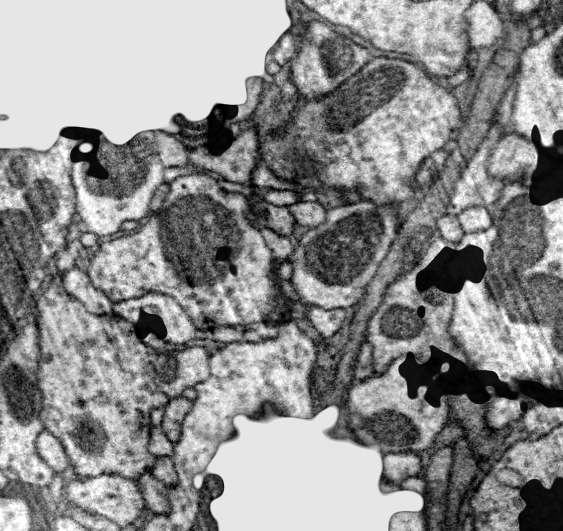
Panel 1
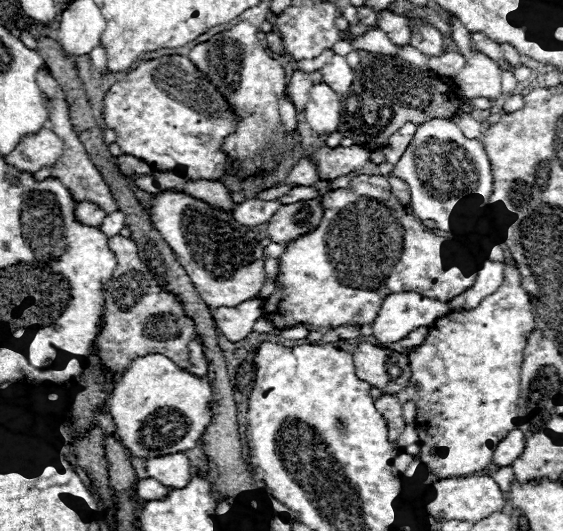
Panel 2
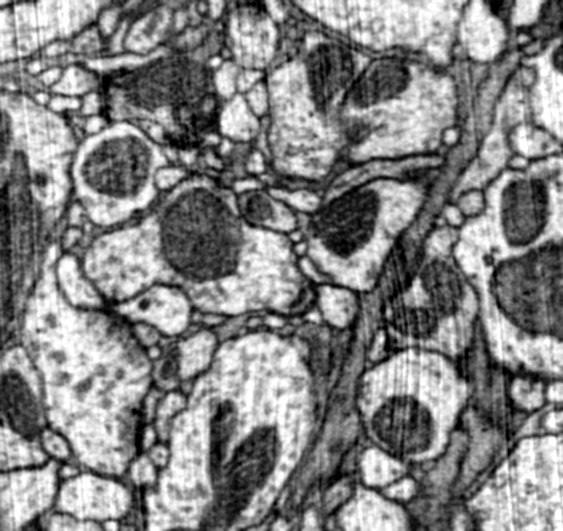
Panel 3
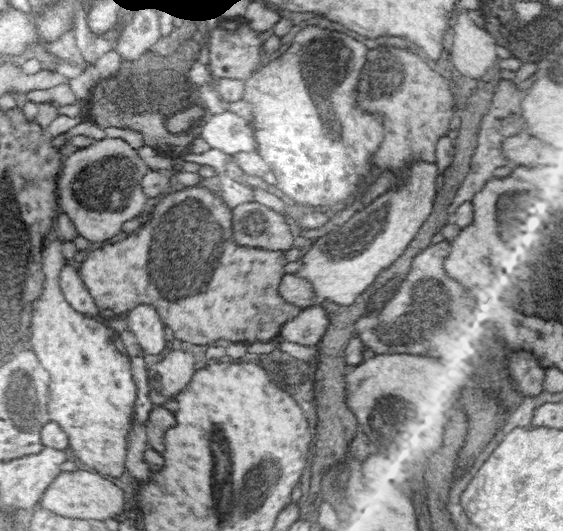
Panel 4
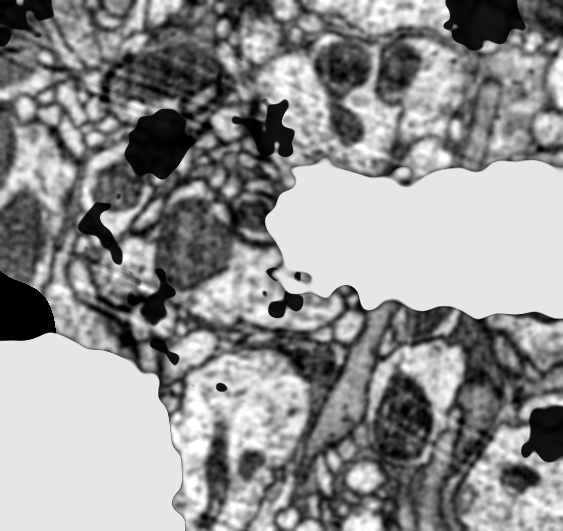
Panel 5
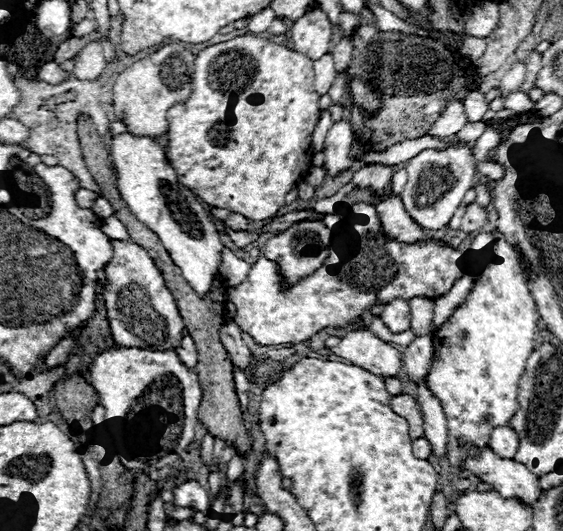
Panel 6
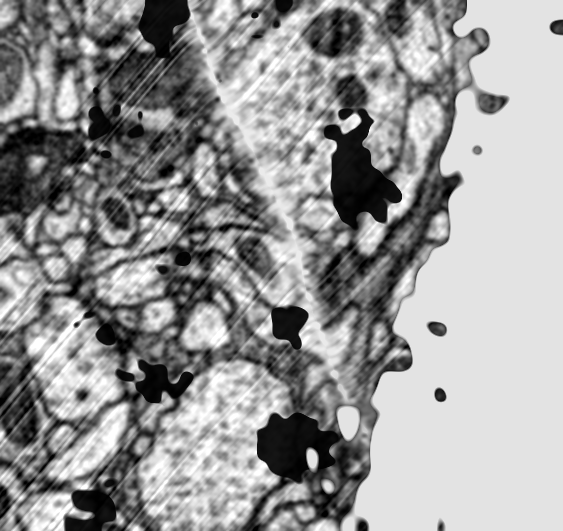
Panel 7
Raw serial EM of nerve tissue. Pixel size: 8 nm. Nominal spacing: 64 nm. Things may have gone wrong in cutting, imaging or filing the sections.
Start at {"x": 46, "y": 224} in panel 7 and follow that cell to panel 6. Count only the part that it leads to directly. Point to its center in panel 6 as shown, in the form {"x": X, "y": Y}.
{"x": 473, "y": 217}

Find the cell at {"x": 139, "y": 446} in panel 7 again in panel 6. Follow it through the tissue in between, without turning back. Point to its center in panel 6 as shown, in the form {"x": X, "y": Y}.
{"x": 420, "y": 449}

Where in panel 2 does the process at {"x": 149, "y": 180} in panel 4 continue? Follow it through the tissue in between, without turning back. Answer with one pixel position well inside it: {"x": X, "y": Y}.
{"x": 398, "y": 188}

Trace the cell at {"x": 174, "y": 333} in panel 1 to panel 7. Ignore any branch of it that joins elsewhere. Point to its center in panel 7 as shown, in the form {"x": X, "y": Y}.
{"x": 158, "y": 315}

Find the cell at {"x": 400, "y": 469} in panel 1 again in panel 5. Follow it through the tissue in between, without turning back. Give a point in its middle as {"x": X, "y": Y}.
{"x": 364, "y": 477}

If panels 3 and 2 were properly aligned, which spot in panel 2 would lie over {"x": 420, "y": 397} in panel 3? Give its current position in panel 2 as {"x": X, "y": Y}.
{"x": 147, "y": 401}

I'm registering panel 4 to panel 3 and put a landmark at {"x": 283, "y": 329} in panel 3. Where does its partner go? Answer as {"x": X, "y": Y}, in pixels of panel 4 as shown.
{"x": 247, "y": 356}

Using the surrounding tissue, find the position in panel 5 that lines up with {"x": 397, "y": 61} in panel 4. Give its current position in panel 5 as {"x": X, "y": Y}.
{"x": 413, "y": 58}

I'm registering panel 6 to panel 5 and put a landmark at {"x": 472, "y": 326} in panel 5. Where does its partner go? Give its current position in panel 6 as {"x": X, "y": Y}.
{"x": 97, "y": 340}

